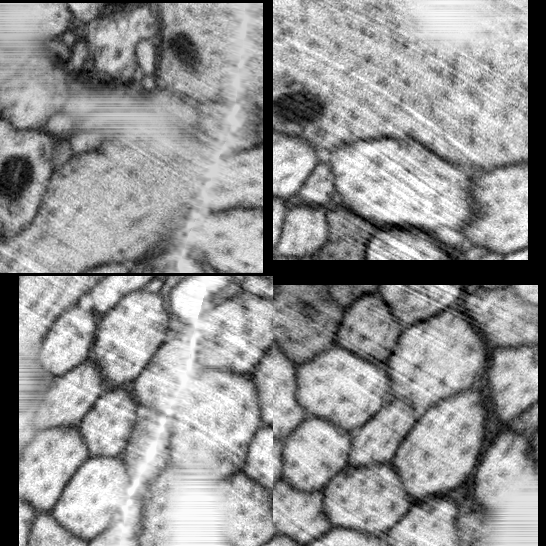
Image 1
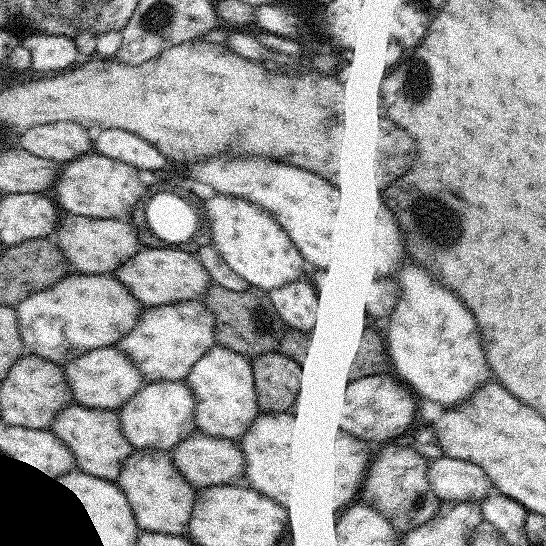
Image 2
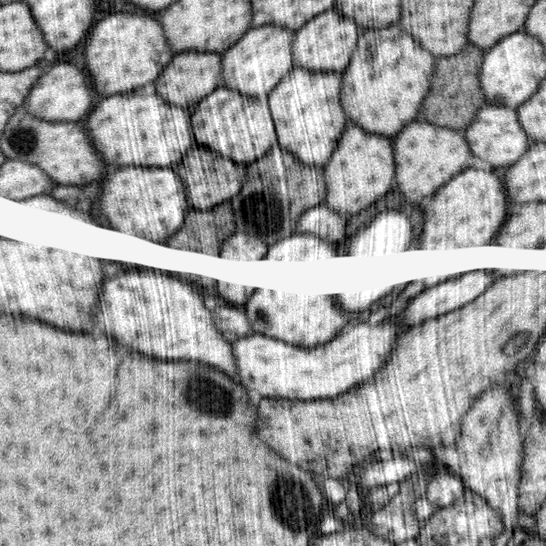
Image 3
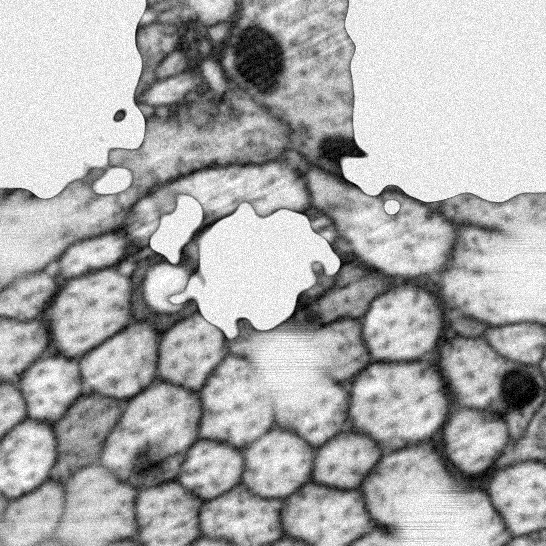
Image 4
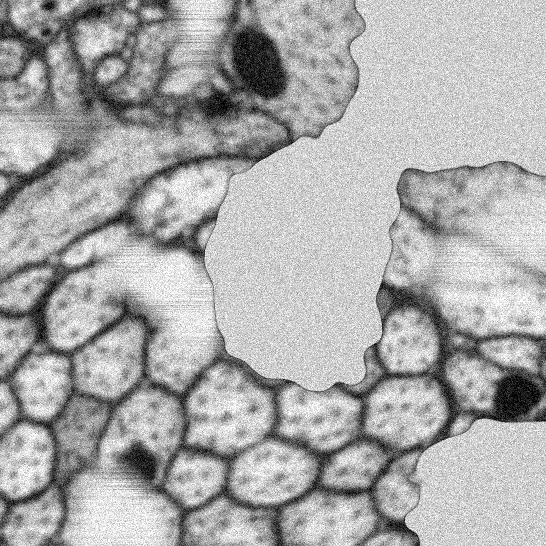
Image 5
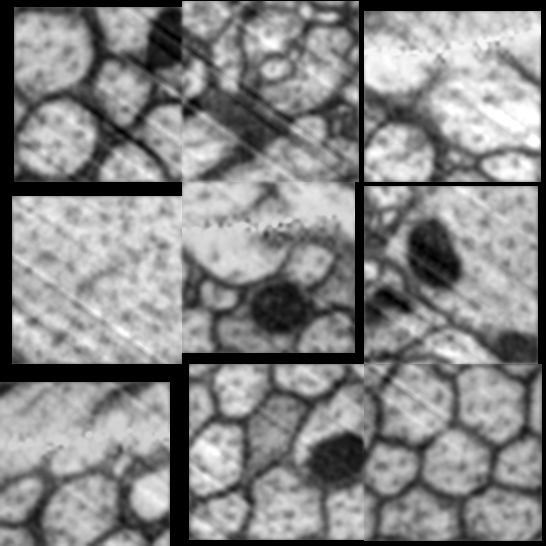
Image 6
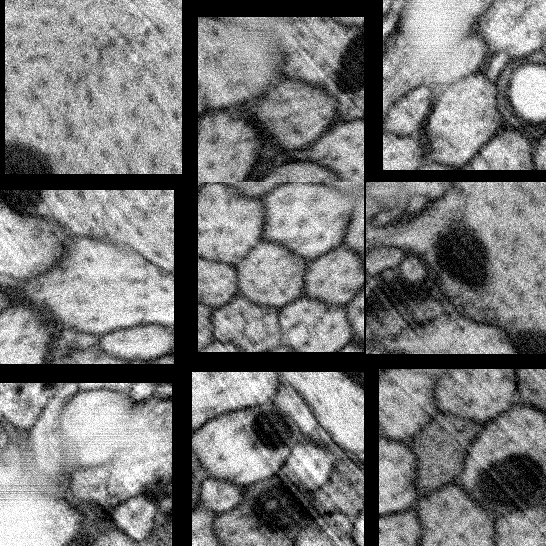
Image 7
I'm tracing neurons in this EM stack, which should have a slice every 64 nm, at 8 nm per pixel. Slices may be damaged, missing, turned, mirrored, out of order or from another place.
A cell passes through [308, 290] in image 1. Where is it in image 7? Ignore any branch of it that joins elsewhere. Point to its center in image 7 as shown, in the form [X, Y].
[263, 528]

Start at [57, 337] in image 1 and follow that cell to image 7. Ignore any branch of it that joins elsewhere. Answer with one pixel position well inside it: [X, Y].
[407, 114]

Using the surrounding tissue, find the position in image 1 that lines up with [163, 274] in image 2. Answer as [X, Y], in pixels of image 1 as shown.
[232, 336]

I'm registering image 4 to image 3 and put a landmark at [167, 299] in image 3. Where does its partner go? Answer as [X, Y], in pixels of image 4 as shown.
[393, 248]

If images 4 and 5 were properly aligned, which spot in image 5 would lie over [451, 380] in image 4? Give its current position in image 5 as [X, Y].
[456, 386]

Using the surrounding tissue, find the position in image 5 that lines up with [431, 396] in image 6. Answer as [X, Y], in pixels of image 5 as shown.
[239, 409]

